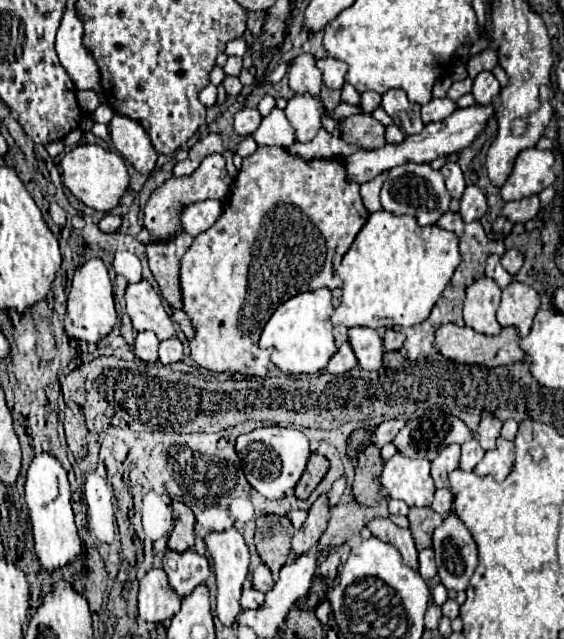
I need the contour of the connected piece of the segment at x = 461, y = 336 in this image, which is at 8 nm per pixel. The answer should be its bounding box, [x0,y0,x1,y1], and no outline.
[434,324,524,366]

